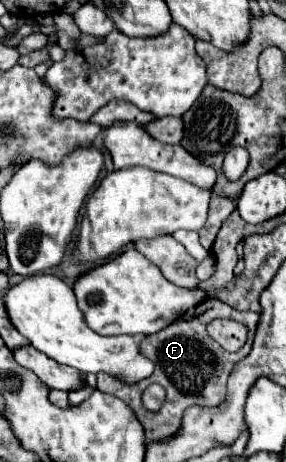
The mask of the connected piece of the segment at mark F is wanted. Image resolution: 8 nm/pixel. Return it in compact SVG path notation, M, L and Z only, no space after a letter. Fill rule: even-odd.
M206 299L204 303L196 305L194 313L182 315L170 327L162 329L156 335L148 335L148 337L142 339L142 343L140 343L142 355L146 355L156 365L154 373L148 379L144 379L142 383L136 383L134 387L122 387L122 383L114 383L114 379L106 379L106 375L97 375L97 389L102 389L102 393L110 393L110 395L122 399L124 403L128 403L134 409L134 413L138 415L140 423L144 425L146 441L156 443L156 441L170 439L172 435L176 435L180 431L182 415L184 415L184 411L188 407L192 407L192 405L218 407L218 405L222 405L226 401L228 375L230 375L234 363L250 353L252 339L254 339L258 323L260 323L260 315L258 313L236 311L230 305L224 305L224 303L220 303L216 299ZM216 317L230 317L230 319L242 321L248 327L248 341L246 341L246 345L240 351L236 351L236 353L224 351L206 333L206 325L212 319L216 319ZM150 383L158 383L158 385L162 385L166 389L166 403L164 403L164 407L158 413L150 413L142 405L142 391Z

